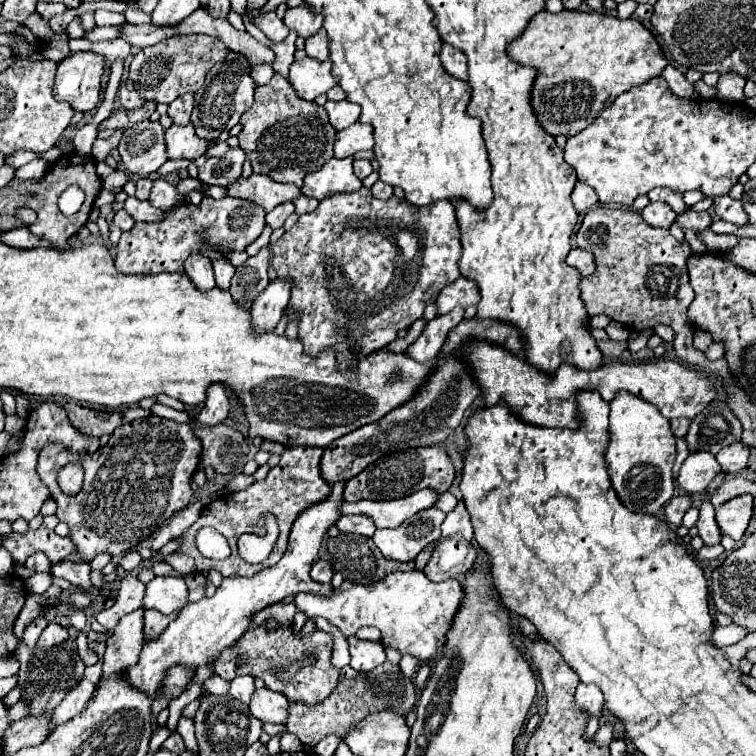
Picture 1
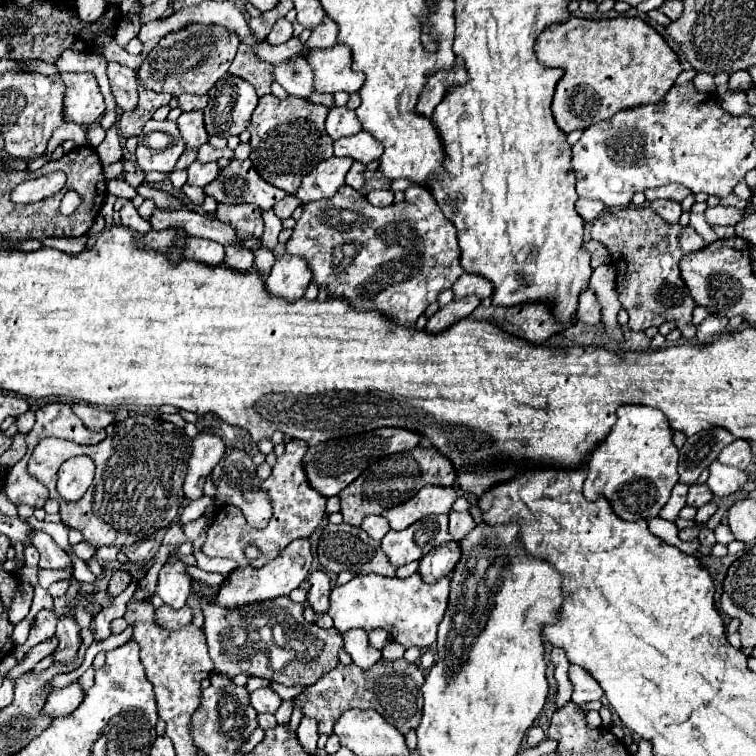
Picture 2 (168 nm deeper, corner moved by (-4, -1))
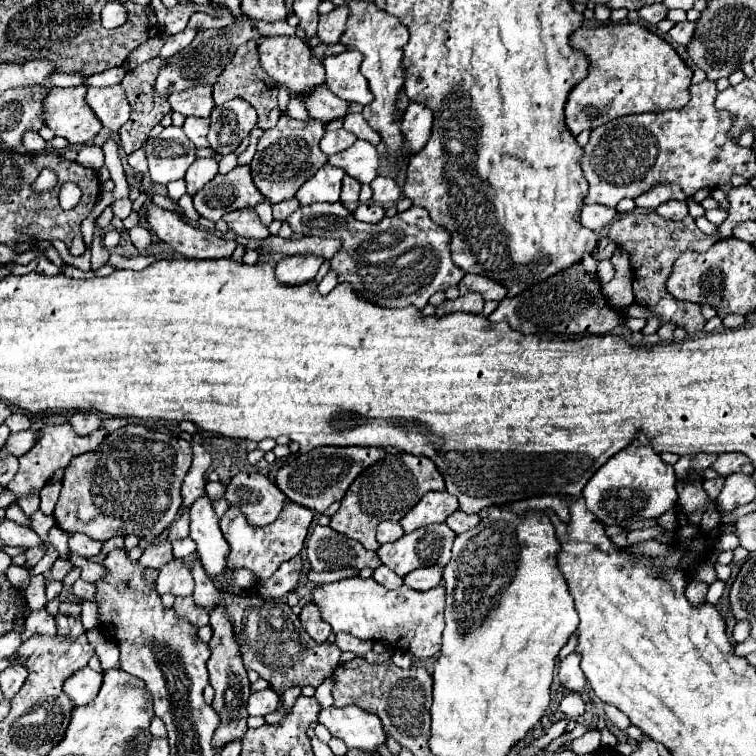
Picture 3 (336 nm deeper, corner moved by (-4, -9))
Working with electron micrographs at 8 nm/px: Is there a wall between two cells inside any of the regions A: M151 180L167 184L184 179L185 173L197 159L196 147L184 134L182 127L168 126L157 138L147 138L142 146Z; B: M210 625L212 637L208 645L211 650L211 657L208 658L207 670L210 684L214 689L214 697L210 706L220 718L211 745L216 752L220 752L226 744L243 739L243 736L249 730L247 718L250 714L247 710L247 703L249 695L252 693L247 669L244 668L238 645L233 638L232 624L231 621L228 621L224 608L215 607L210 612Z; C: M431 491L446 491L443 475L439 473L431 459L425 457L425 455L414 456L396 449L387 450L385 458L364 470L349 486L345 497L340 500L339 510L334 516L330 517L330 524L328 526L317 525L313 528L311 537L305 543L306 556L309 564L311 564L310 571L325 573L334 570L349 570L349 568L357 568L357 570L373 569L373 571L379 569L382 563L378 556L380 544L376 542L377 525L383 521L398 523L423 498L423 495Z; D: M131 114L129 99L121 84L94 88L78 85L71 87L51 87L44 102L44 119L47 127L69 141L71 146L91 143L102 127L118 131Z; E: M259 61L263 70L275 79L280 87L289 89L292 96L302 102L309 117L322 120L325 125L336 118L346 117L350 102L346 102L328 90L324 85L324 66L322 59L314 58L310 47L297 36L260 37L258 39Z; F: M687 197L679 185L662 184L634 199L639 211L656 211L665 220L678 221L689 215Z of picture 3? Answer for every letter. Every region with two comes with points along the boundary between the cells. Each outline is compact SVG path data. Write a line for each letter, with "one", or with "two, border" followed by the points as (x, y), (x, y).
A: one
B: one
C: two, border (328, 526), (356, 541), (360, 541), (368, 549), (377, 551)
D: two, border (88, 87), (85, 96), (86, 103), (102, 126)
E: two, border (323, 84), (318, 83), (303, 93), (295, 95)
F: two, border (685, 201), (676, 199), (664, 201), (656, 210)

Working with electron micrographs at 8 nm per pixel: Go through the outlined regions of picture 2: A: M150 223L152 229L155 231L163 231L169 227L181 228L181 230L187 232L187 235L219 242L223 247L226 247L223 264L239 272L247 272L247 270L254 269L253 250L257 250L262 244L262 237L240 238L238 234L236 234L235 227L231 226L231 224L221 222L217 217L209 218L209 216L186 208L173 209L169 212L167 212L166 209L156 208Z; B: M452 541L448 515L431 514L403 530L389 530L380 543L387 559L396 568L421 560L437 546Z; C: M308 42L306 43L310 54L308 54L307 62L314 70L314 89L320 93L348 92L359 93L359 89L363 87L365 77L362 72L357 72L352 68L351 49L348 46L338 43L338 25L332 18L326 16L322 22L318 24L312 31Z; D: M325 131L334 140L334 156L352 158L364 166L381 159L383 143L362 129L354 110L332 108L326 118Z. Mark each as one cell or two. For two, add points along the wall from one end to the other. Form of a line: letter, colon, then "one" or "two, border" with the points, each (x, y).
A: two, border (226, 247), (228, 245), (241, 246), (252, 251)
B: one
C: two, border (337, 43), (331, 47), (310, 51)
D: two, border (362, 129), (357, 133), (340, 137), (334, 141)

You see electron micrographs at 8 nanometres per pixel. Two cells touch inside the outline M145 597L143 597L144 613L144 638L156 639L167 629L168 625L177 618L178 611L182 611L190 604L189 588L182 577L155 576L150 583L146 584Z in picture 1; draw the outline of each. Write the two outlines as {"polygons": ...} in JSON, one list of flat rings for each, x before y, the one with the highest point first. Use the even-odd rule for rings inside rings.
{"polygons":[[[155,576,146,584,143,607,145,610,156,609,170,615,182,611,190,604,189,588,182,577]],[[156,609,145,610,144,613,144,638,156,639,167,629,168,625,177,618,177,613,165,615]]]}

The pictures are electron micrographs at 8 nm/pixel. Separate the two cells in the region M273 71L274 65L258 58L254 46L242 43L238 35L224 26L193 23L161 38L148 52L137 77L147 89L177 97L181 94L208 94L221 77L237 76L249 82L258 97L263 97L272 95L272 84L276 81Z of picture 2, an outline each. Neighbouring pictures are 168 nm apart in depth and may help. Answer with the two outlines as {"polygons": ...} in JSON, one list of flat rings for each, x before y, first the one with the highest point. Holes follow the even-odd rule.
{"polygons":[[[193,23,161,38,148,52,137,71,137,77,144,82,147,89,167,93,171,97,181,94,208,94,220,78,226,75,240,43,239,36,224,29,224,26]],[[240,43,238,52,225,76,237,76,255,88,258,97,272,95,274,65,257,57,255,47]]]}

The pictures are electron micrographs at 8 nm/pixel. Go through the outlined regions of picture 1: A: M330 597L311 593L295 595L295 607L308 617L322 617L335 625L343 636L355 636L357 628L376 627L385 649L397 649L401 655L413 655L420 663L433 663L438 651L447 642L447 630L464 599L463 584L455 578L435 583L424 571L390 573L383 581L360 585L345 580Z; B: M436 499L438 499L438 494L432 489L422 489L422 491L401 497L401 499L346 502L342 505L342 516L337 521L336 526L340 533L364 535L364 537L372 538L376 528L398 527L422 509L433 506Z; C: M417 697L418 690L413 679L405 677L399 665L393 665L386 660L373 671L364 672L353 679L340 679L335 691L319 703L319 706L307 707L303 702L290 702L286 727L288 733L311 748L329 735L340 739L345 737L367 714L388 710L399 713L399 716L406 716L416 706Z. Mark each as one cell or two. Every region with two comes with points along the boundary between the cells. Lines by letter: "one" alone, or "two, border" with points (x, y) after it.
A: one
B: two, border (342, 515), (366, 514), (376, 527)
C: one

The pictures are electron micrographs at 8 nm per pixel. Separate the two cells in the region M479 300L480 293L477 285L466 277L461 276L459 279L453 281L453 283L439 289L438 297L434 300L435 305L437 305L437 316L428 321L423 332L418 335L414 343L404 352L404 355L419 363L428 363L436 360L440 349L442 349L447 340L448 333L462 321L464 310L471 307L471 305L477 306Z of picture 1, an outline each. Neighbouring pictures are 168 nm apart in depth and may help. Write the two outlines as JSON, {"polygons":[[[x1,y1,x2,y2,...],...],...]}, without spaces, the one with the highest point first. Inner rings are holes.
{"polygons":[[[459,277,453,283,439,289,438,297,434,300,437,316,450,313,455,307,467,309,479,303,480,293,475,282,466,277]],[[455,307,450,313,436,316,428,321,425,329,404,352,419,363,433,362,447,340,448,333,463,319,464,309]]]}

